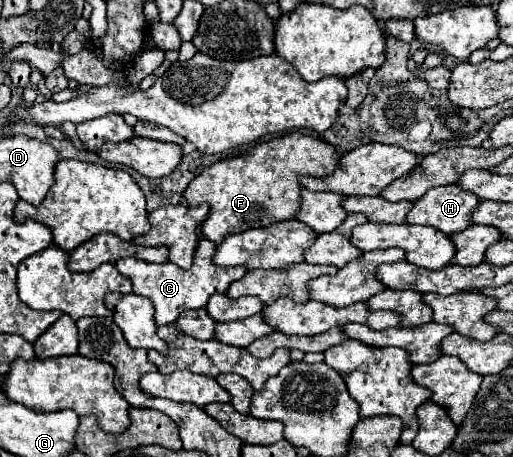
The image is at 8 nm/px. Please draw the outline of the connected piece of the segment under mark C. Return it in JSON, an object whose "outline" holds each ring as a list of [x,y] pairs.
{"outline":[[[202,239],[198,243],[198,249],[196,249],[196,255],[194,255],[194,265],[192,269],[184,271],[180,269],[178,265],[174,263],[148,263],[148,261],[142,261],[142,259],[136,259],[136,257],[130,257],[130,259],[120,259],[116,261],[116,269],[130,277],[132,279],[132,285],[134,285],[134,293],[136,295],[142,295],[142,297],[148,297],[156,309],[154,313],[154,321],[156,325],[172,325],[176,323],[176,319],[180,317],[180,313],[188,311],[188,309],[200,309],[206,305],[206,301],[210,299],[210,295],[214,293],[226,293],[230,283],[242,279],[246,275],[246,267],[244,265],[238,265],[238,267],[220,267],[212,261],[216,253],[216,243],[208,241],[208,239]]]}

